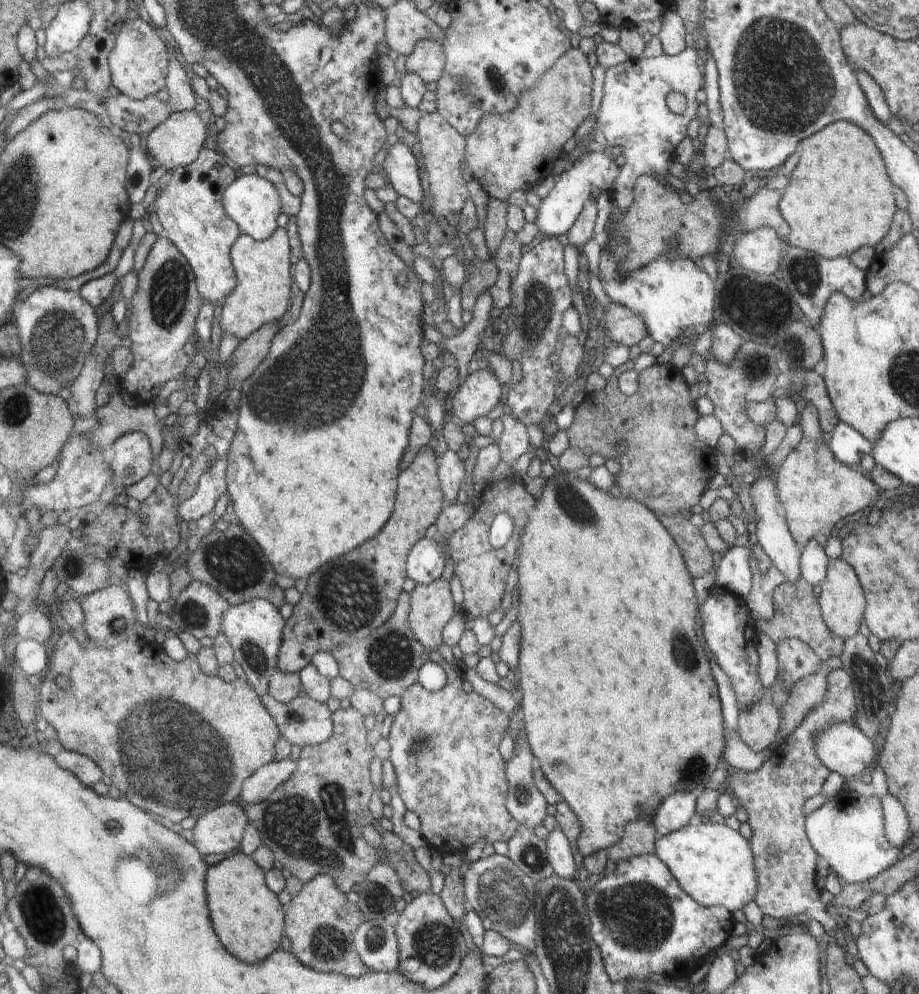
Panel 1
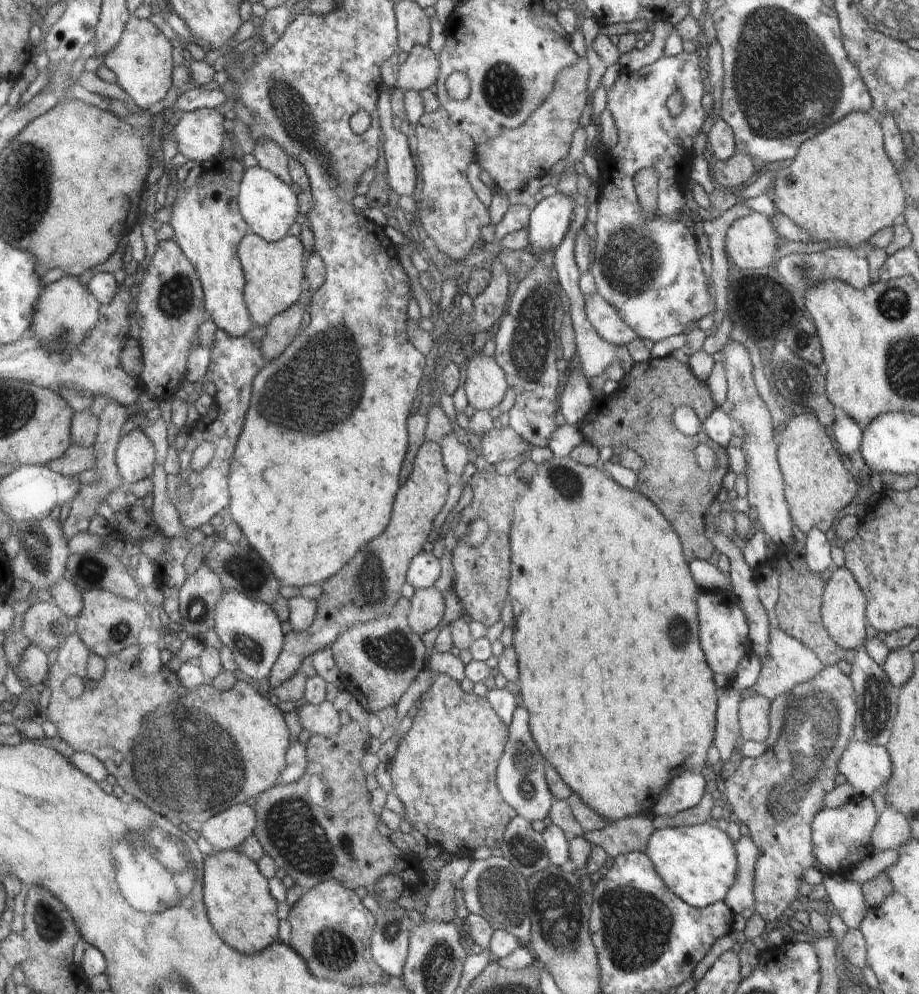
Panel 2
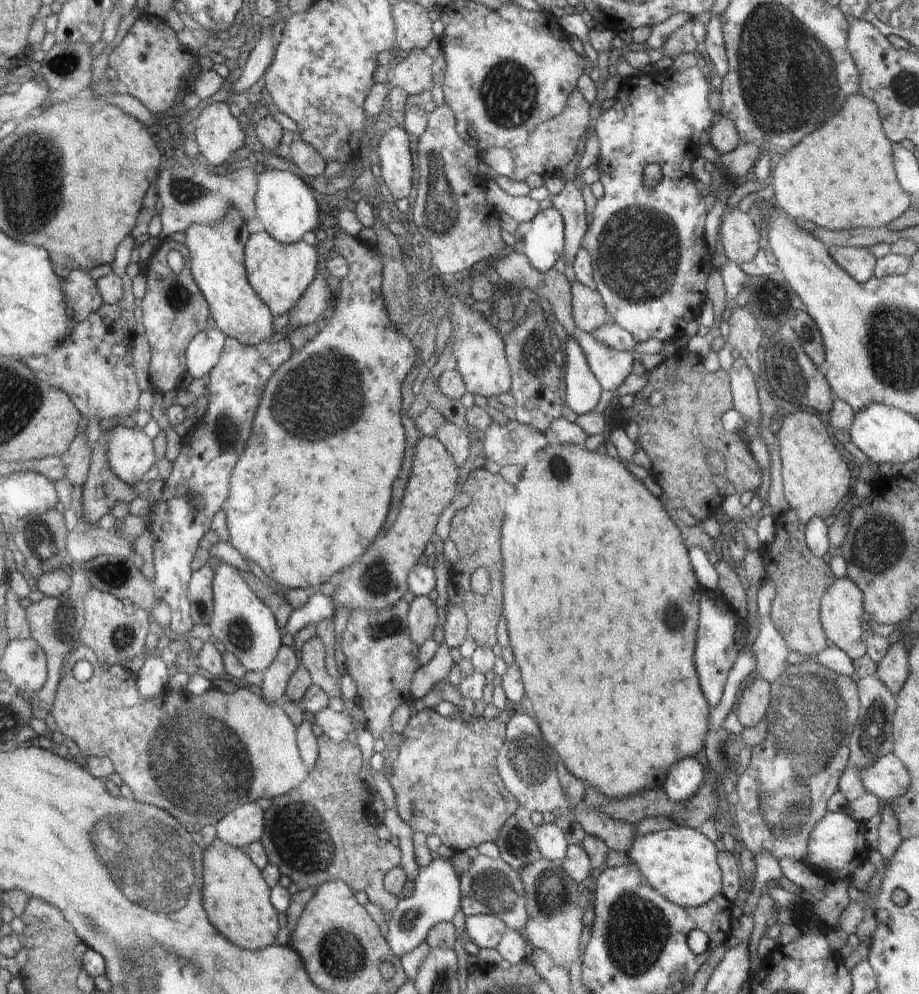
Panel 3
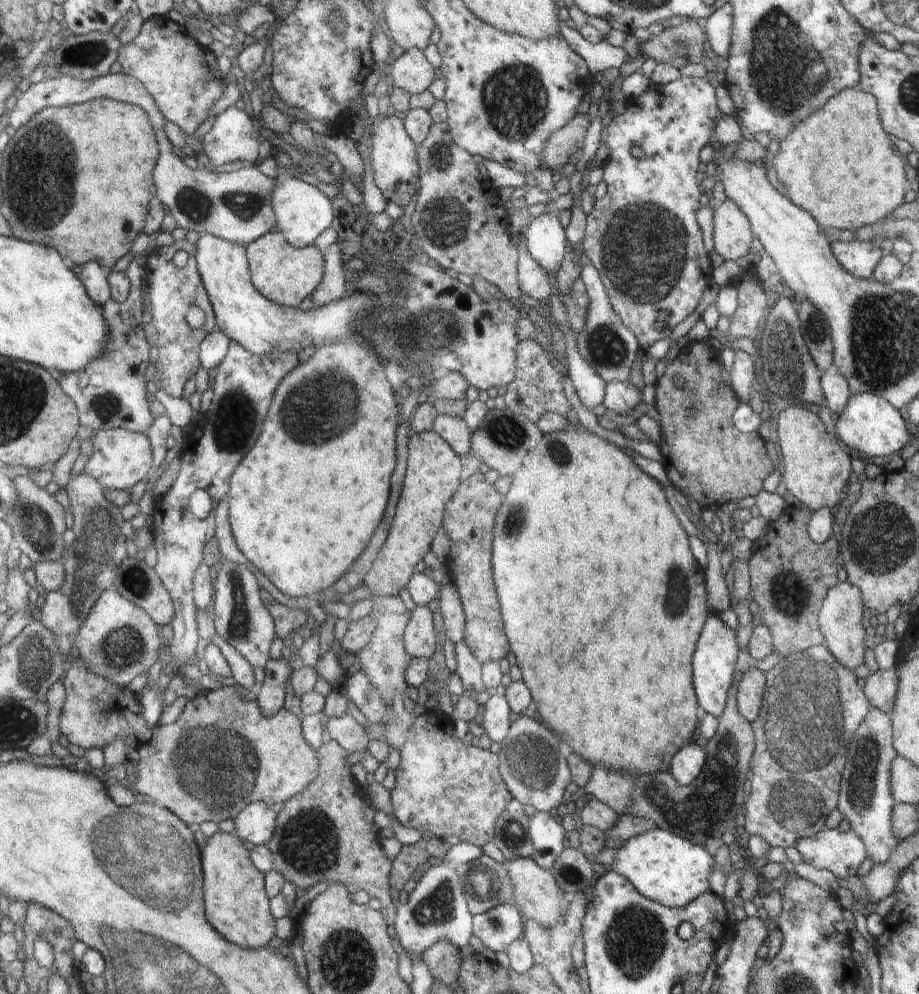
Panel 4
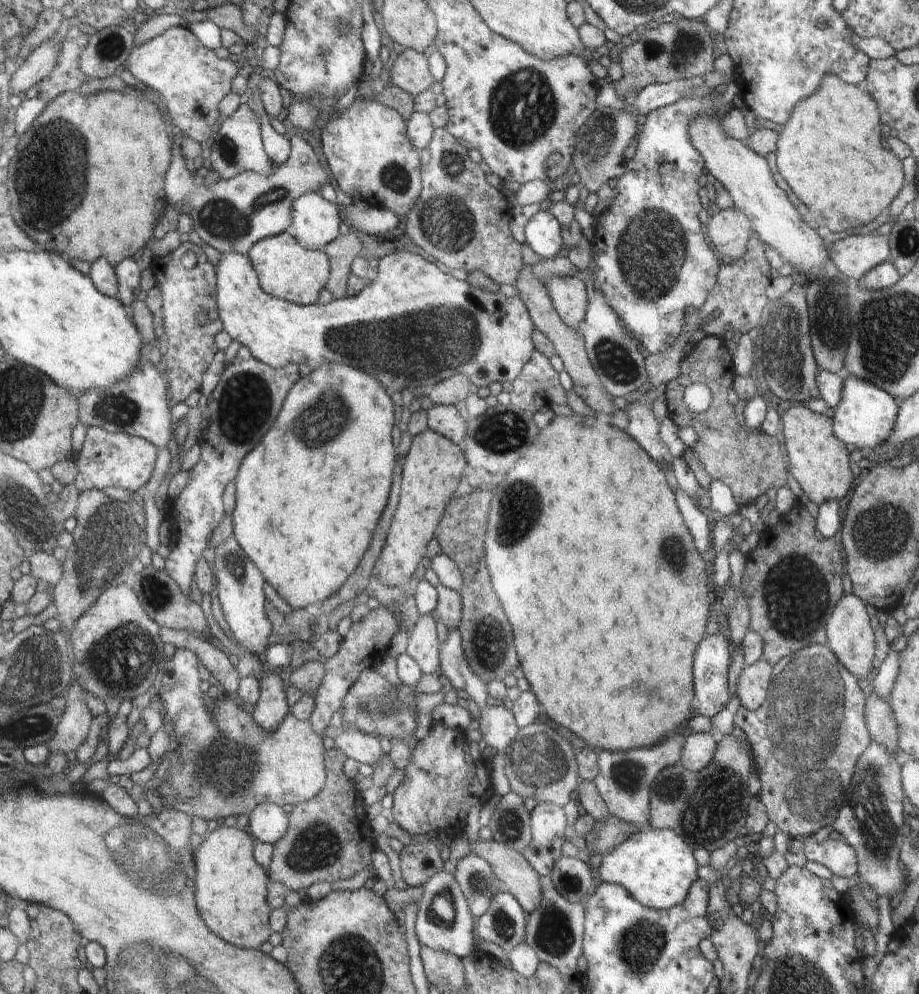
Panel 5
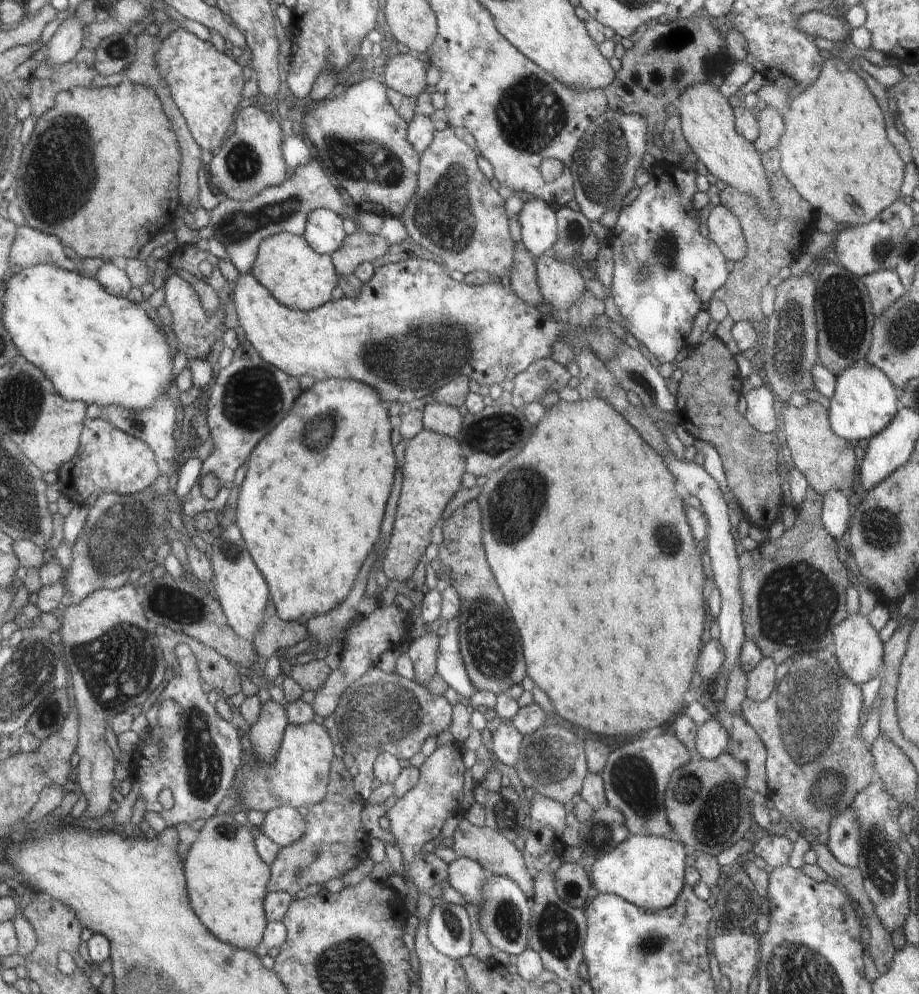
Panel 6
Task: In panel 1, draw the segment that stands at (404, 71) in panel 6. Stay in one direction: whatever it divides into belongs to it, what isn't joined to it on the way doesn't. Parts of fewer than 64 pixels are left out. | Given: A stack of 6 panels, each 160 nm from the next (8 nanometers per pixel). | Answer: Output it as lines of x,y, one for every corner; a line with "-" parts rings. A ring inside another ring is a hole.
422,39
414,52
407,56
405,63
407,72
418,75
425,85
437,82
442,76
442,68
445,66
440,45
436,41

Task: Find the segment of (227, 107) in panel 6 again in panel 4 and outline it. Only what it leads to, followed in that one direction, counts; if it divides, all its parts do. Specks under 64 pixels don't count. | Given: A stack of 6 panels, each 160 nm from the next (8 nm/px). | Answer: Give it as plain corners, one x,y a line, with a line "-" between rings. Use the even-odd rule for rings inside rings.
167,15
154,16
144,21
140,34
125,46
121,45
118,50
117,61
122,65
122,72
142,82
142,85
154,98
156,106
165,120
176,124
186,136
204,122
210,106
222,96
224,78
217,67
217,58
207,48
196,44
194,40
176,22
173,22

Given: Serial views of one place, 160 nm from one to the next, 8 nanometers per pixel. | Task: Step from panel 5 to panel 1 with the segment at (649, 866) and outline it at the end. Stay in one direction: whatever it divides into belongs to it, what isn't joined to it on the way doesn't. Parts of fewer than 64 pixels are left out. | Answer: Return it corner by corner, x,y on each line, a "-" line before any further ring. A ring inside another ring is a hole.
692,821
676,832
659,837
655,843
655,854
677,877
681,887
702,906
725,906
728,910
734,911
743,909
743,905
754,898
757,880
753,868
753,854
749,841
741,835
741,831
734,831
725,824
711,821

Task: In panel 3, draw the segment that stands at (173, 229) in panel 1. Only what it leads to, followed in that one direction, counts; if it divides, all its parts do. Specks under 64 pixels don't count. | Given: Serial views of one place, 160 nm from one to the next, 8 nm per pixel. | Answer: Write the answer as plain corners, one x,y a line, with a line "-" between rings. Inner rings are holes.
231,209
219,225
192,223
184,233
185,245
189,248
188,265
205,295
217,328
227,337
246,345
258,345
268,340
273,332
277,332
272,323
275,317
249,283
245,246
251,235
241,212

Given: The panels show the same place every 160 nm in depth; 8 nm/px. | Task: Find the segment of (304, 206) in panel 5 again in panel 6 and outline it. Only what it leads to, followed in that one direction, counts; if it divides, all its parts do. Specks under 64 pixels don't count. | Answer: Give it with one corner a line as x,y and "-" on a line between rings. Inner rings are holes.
316,209
308,215
303,236
314,250
332,255
347,238
342,224
342,218
334,211

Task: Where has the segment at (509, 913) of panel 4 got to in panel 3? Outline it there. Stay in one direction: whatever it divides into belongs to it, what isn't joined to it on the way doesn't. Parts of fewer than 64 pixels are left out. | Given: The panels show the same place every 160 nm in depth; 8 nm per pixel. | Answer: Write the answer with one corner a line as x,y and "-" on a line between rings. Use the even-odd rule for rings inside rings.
468,915
466,933
479,948
495,949
509,928
498,915

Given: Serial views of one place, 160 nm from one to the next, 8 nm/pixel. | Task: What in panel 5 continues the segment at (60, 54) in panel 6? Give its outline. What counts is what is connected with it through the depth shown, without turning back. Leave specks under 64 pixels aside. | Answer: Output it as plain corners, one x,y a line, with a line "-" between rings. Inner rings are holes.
54,37
43,41
11,76
8,81
10,94
26,93
34,84
46,78
56,66
60,53
61,46

